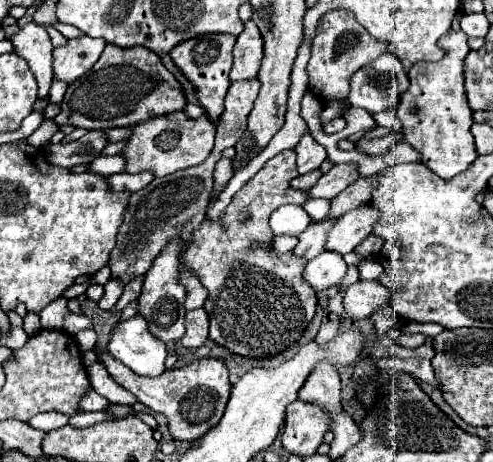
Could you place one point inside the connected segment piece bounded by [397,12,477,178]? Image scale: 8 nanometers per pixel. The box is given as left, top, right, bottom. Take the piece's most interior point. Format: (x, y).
(434, 114)

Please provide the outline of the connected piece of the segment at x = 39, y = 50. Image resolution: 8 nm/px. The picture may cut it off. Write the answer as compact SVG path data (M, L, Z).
M31 22L25 28L21 28L19 34L11 38L11 42L17 54L25 58L29 68L33 70L39 84L39 98L47 96L51 88L51 80L53 80L53 72L45 72L45 70L51 70L51 62L53 62L53 54L51 54L53 46L51 46L51 38L47 30Z

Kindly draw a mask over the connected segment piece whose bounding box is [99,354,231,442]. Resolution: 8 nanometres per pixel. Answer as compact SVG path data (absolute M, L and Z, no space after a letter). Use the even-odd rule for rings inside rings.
M99 354L99 358L117 384L129 390L149 410L167 416L169 432L175 440L185 440L185 442L199 440L213 426L217 426L217 422L225 414L225 406L231 396L231 382L229 382L229 370L223 360L203 358L183 368L165 370L155 378L143 378L133 374L133 370L129 370L127 366L121 366L121 362L113 362L113 358L109 358L107 354ZM169 400L179 400L179 402L169 404Z

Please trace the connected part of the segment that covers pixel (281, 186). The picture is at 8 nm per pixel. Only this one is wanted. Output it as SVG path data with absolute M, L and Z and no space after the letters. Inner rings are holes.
M285 150L271 158L259 172L251 178L233 196L231 204L223 210L223 214L215 222L203 220L197 230L193 230L193 238L189 250L185 250L185 266L199 278L199 282L209 290L209 298L205 302L205 312L211 318L209 338L217 344L229 348L235 354L251 356L251 358L271 358L279 352L287 350L293 342L299 340L307 324L311 322L317 308L317 292L303 280L303 270L307 260L295 256L292 251L280 254L273 250L273 232L269 228L269 216L275 208L283 204L305 204L309 200L309 192L295 190L291 180L299 176L297 172L297 154L295 150ZM257 240L261 246L257 252L249 254L247 244Z

